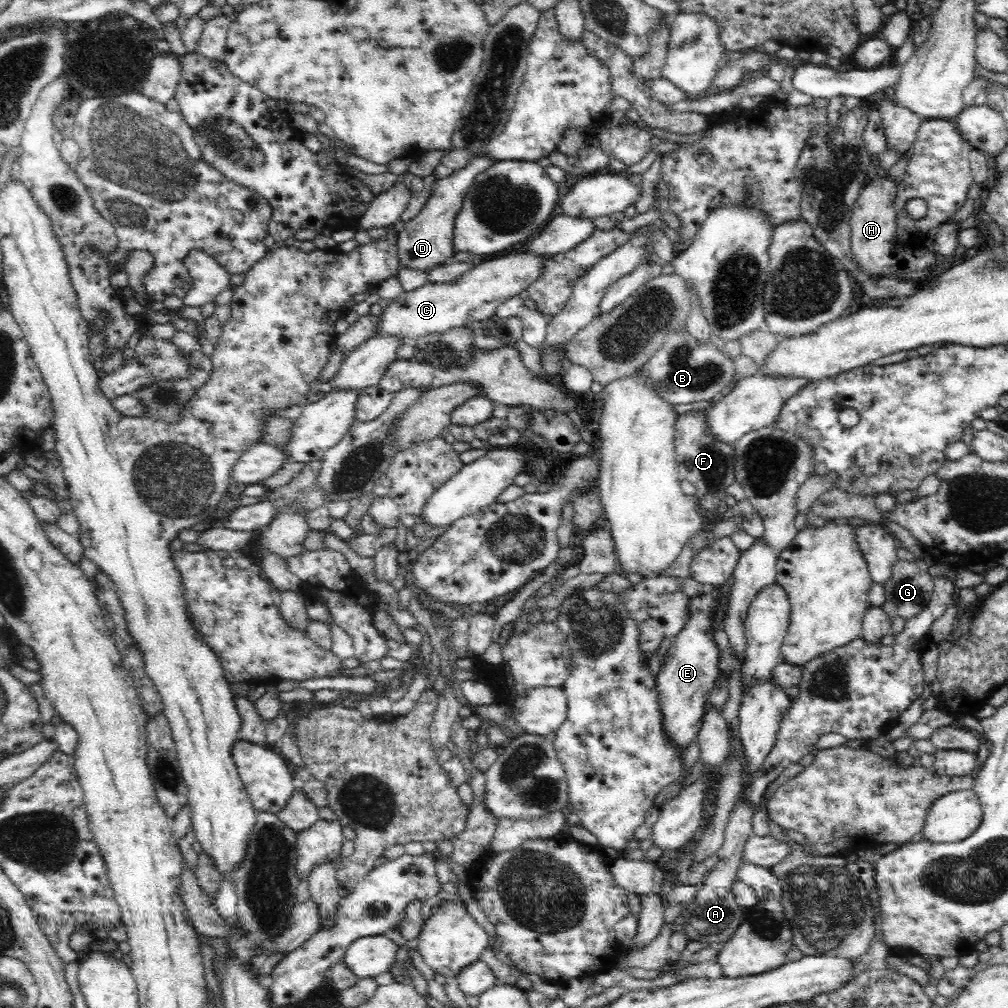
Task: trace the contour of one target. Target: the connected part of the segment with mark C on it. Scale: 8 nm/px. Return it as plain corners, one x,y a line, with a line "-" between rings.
509,251
505,254
489,257
472,270
468,270
459,280
452,283
432,284
411,292
404,292
397,300
390,301
385,310
381,310
382,320
374,336
396,336
411,342
428,334
444,334
448,330
469,327
480,321
490,319
506,300
518,297
530,284
539,280
548,255

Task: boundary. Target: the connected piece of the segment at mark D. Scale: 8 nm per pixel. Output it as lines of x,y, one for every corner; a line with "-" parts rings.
473,155
464,168
456,170
450,176
436,180
436,184
432,187
431,194
421,211
406,222
404,228
397,233
397,255
400,260
400,269
418,269
418,271
430,272
453,260
453,255
456,252
453,248
454,222
462,208
464,197
475,176
496,162
487,156

